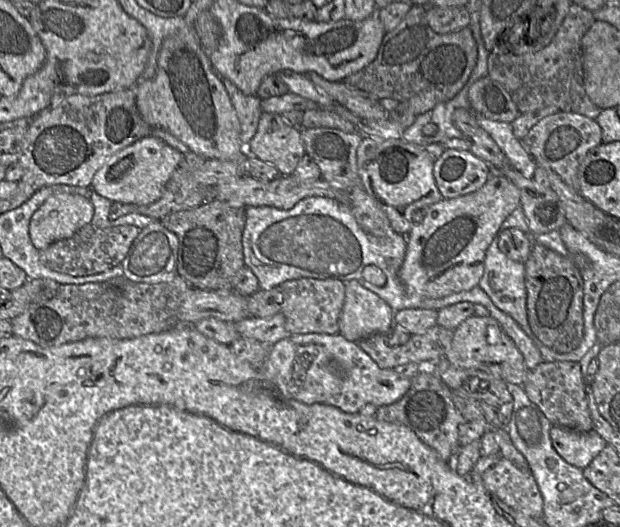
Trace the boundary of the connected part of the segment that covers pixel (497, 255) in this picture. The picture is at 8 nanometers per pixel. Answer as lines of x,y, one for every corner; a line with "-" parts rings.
498,234
486,251
484,273
478,286
487,293
496,308
511,316
521,328
525,328
525,321
527,321
528,316
524,262
509,259
500,251
498,247

